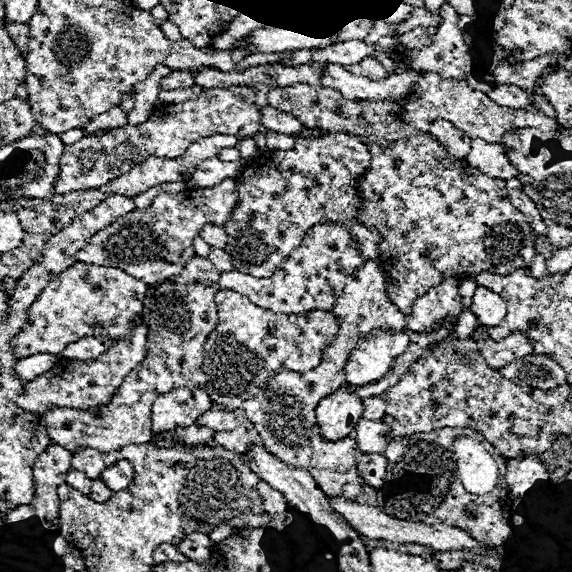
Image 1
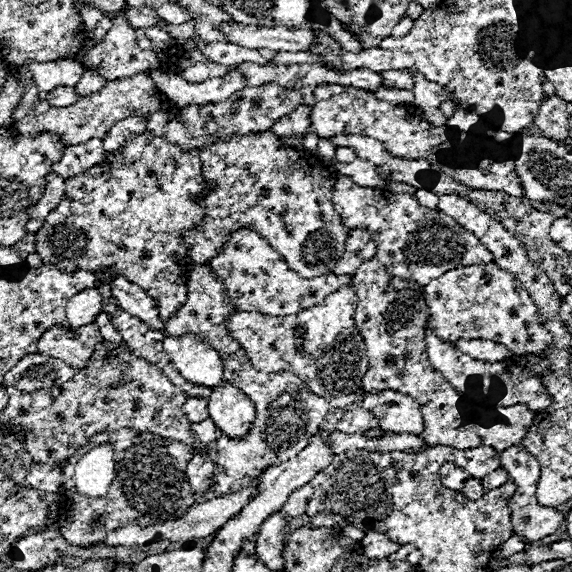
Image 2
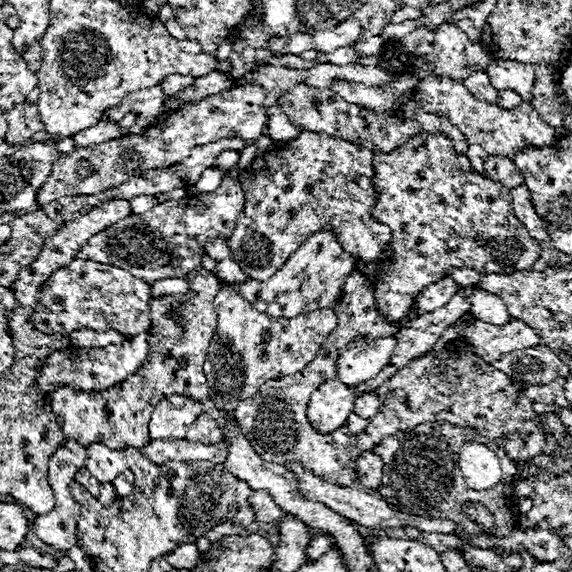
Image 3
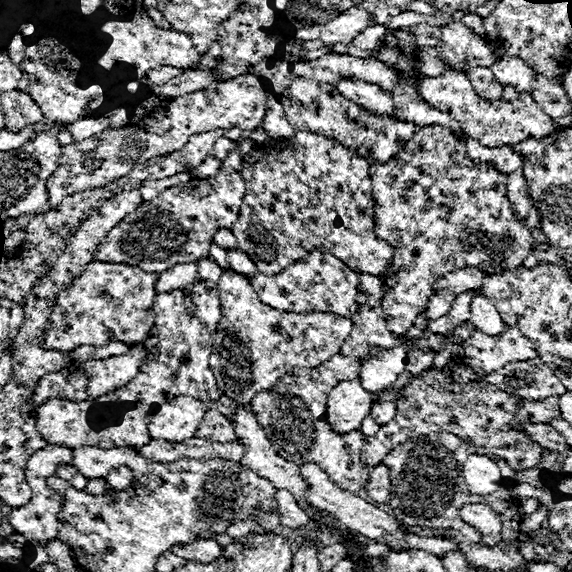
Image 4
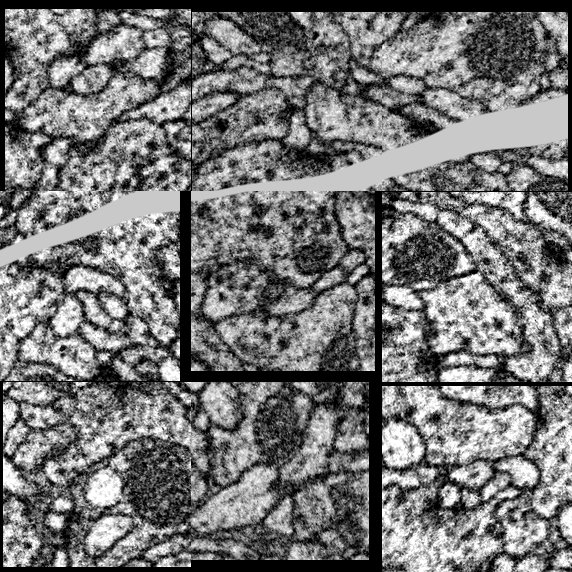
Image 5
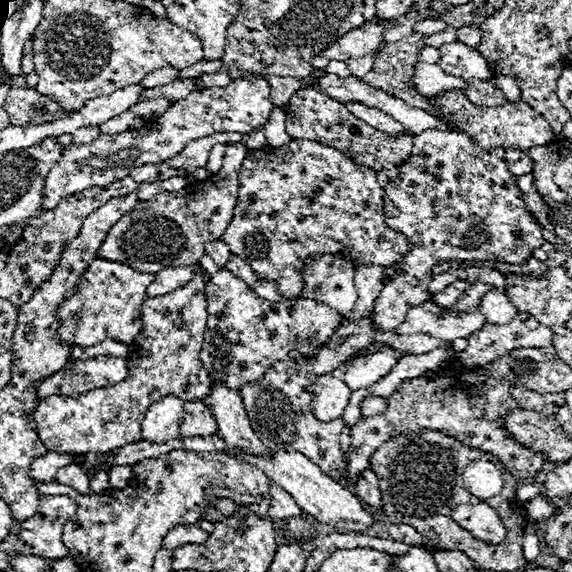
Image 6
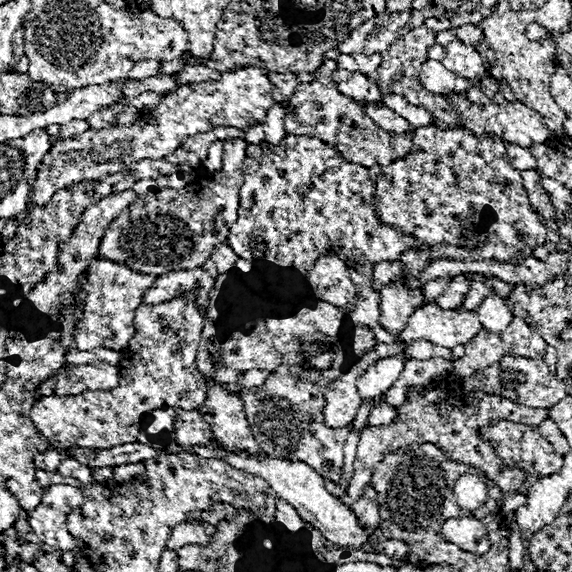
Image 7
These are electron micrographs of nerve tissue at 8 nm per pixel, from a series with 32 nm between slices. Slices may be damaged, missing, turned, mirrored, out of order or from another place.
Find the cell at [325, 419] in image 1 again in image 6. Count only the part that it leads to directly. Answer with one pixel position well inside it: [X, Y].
[331, 393]

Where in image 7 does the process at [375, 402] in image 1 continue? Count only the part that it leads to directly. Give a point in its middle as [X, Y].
[382, 415]

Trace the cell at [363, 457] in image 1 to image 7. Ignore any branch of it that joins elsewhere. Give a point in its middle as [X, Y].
[368, 512]

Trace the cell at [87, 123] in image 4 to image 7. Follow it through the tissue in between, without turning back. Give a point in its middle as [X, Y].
[75, 127]

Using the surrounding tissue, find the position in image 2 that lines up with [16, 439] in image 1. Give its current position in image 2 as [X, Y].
[555, 439]

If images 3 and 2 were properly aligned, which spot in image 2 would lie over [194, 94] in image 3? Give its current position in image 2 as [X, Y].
[384, 89]

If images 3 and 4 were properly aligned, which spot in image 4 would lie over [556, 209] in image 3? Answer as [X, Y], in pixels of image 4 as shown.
[549, 197]

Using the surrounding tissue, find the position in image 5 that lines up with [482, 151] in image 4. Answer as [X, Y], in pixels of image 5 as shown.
[88, 145]

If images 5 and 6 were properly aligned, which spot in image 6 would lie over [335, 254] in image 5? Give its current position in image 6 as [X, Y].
[234, 239]

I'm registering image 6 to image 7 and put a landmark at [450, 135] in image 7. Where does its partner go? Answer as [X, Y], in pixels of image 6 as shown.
[451, 139]

